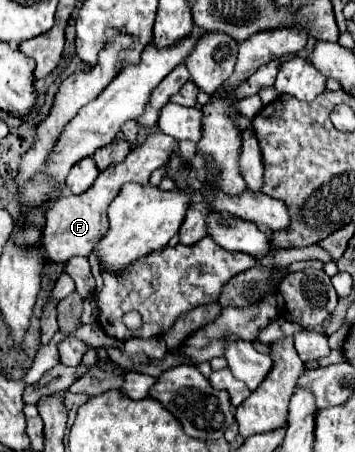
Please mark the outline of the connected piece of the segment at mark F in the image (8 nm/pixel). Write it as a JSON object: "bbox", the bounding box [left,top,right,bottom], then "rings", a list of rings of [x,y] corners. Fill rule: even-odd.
{"bbox":[43,132,177,262],"rings":[[[163,132],[151,134],[143,144],[133,148],[129,156],[121,164],[113,164],[113,168],[107,168],[105,172],[99,174],[95,184],[83,192],[83,194],[65,194],[61,200],[57,200],[49,212],[47,212],[47,224],[45,224],[45,238],[43,246],[47,250],[47,256],[51,262],[67,262],[71,256],[89,256],[93,244],[105,234],[105,228],[109,226],[107,222],[107,208],[111,200],[117,196],[119,188],[125,182],[139,182],[147,184],[149,176],[155,168],[163,166],[169,162],[169,156],[173,154],[177,146],[177,140],[171,136],[165,136]]]}

